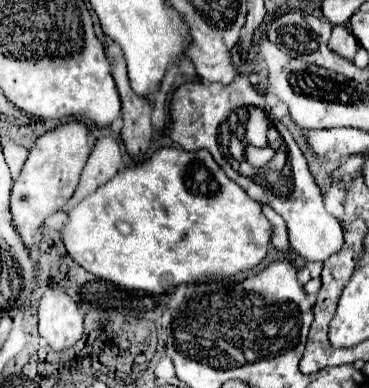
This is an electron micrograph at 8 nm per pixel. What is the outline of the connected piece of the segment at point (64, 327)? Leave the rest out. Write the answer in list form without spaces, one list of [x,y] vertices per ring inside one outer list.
[[[49,288],[39,302],[39,334],[53,350],[71,348],[83,334],[83,312],[61,288]]]

